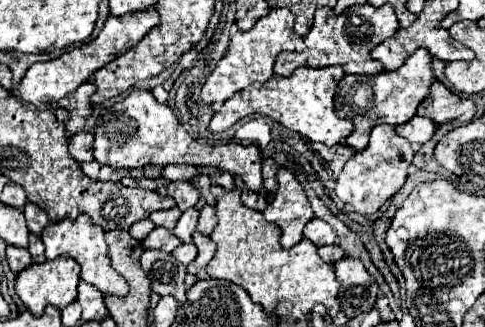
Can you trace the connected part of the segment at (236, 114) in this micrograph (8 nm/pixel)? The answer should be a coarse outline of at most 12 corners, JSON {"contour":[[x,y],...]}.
{"contour":[[299,67],[235,93],[211,133],[265,115],[307,141],[353,131],[333,107],[341,67]]}

